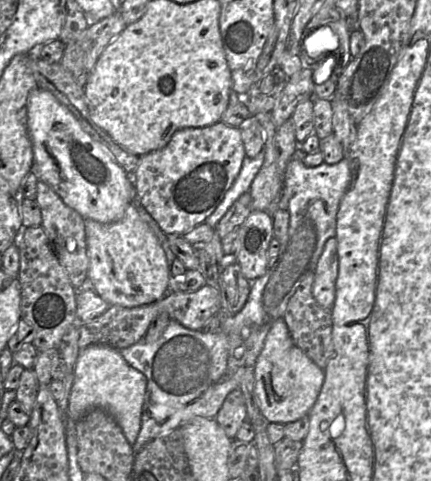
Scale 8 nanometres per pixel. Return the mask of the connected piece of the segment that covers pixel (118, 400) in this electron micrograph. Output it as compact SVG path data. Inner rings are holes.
M90 345L80 350L67 417L75 423L93 409L103 409L113 416L128 442L135 444L141 429L146 377L130 366L121 352L107 345Z

